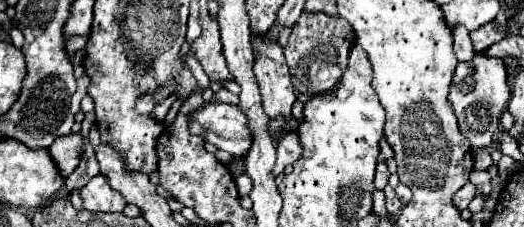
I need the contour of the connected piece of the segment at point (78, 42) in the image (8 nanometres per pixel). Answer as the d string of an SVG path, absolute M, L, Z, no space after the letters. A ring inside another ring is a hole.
M74 35L71 39L66 43L67 56L71 59L78 50L81 50L85 47L87 42L87 37L81 37Z

